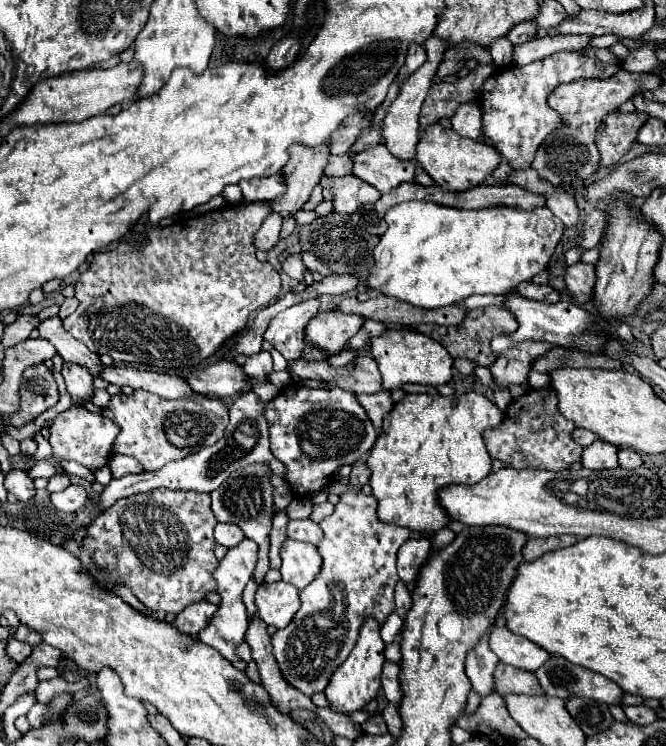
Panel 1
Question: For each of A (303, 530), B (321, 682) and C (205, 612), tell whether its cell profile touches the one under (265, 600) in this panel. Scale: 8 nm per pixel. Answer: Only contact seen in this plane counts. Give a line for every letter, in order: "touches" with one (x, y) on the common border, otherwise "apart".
A: apart
B: touches (294, 613)
C: apart

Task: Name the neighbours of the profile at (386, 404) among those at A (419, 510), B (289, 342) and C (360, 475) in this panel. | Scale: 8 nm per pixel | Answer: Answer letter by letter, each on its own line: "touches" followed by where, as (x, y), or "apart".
A: touches (384, 416)
B: apart
C: apart

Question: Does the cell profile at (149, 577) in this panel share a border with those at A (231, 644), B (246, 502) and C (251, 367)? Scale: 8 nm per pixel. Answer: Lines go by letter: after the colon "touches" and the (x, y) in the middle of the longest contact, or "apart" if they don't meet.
A: touches (212, 575)
B: touches (212, 509)
C: apart

